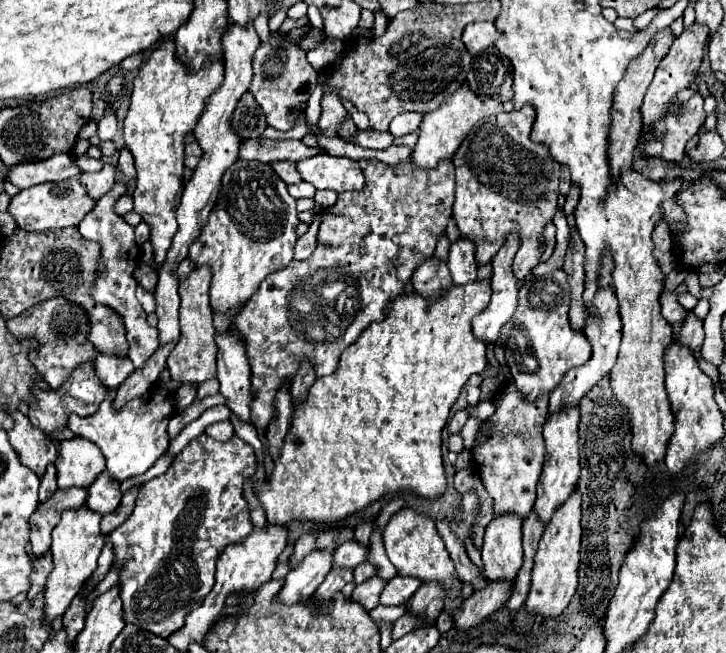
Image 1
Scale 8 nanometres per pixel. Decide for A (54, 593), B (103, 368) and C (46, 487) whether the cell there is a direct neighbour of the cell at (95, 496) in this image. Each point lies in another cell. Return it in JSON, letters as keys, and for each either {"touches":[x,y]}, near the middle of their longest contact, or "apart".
{"A":{"touches":[93,511]},"B":"apart","C":"apart"}

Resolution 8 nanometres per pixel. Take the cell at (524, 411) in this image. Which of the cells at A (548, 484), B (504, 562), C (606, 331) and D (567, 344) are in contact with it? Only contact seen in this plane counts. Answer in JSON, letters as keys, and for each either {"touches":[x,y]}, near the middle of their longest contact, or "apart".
{"A":{"touches":[542,463]},"B":{"touches":[510,514]},"C":{"touches":[548,403]},"D":{"touches":[522,397]}}

